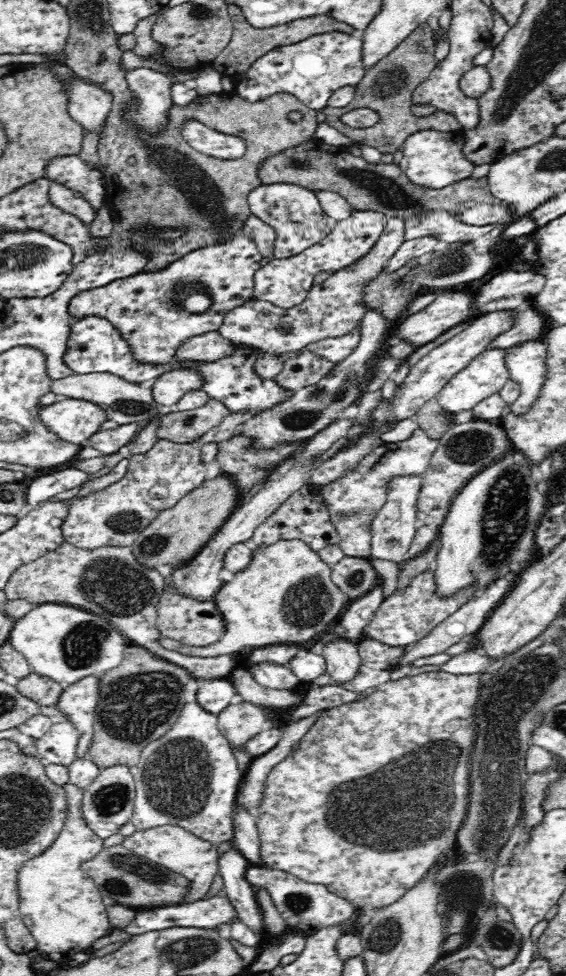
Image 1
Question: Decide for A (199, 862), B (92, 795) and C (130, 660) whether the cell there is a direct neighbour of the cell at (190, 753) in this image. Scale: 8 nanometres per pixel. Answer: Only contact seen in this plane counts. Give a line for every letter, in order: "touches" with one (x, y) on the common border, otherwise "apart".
A: touches (183, 830)
B: touches (135, 794)
C: touches (159, 738)

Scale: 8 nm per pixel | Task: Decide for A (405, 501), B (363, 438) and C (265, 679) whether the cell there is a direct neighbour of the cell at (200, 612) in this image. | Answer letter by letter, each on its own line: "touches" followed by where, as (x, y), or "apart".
A: apart
B: touches (188, 596)
C: apart

